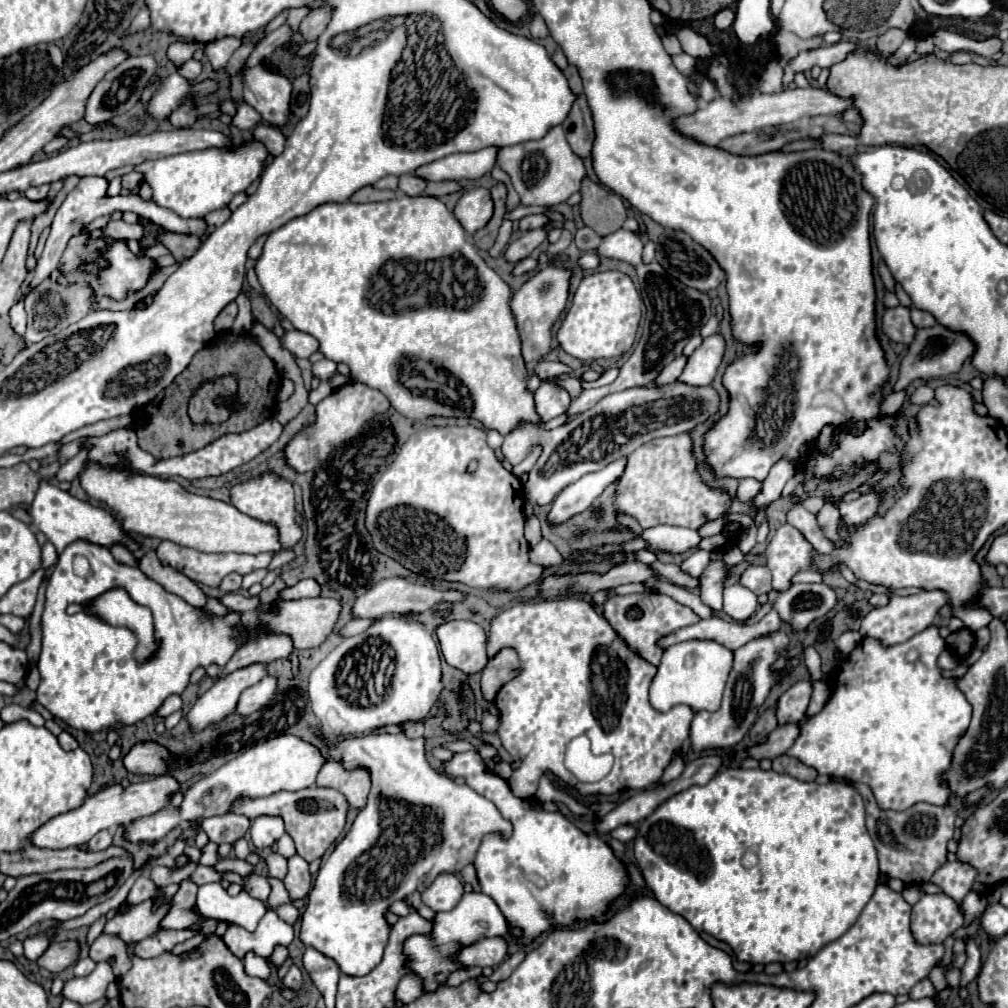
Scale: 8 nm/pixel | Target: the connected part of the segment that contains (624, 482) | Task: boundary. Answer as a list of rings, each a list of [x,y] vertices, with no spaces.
[[[689,434],[655,438],[637,448],[629,456],[625,474],[621,476],[615,494],[615,510],[635,518],[643,528],[671,524],[699,530],[707,522],[725,518],[733,502],[733,498],[725,490],[707,486],[697,472],[697,462],[693,458],[693,440],[689,438]]]

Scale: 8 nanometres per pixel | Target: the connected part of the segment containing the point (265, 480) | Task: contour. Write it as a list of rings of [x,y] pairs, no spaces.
[[[263,472],[261,476],[249,478],[249,480],[241,480],[237,482],[231,492],[231,506],[235,506],[239,512],[255,518],[255,520],[263,520],[263,522],[271,522],[277,526],[279,532],[279,542],[281,542],[281,550],[291,550],[293,546],[297,546],[303,540],[303,516],[297,512],[295,508],[295,494],[293,494],[293,486],[289,482],[285,482],[279,474],[275,472]]]

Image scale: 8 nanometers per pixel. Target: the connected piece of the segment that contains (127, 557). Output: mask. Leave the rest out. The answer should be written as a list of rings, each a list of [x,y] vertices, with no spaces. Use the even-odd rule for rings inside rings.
[[[121,544],[109,546],[109,552],[115,556],[117,562],[123,562],[123,564],[129,564],[129,566],[135,566],[135,564],[137,564],[137,562],[135,562],[135,556],[133,556],[125,546],[121,546]]]

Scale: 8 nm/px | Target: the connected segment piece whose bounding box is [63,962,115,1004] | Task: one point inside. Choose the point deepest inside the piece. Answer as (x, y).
(83, 990)

